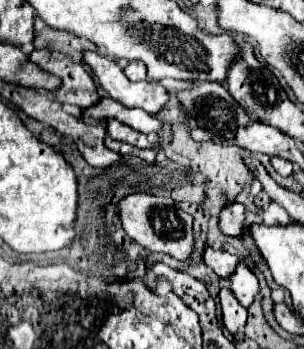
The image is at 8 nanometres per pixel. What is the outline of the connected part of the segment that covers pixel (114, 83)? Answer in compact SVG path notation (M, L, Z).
M84 52L84 62L92 66L100 88L120 104L128 108L142 108L150 114L158 114L166 106L168 92L160 82L130 82L116 60L98 52Z

